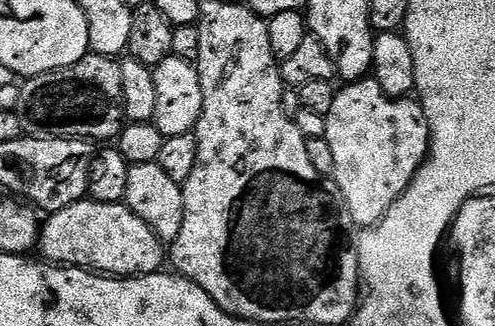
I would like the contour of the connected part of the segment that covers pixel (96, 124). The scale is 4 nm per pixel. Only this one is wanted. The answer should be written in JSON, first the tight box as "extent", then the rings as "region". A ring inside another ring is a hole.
{"extent":[17,52,124,144],"region":[[[93,52],[76,64],[52,72],[44,72],[21,83],[17,112],[22,117],[22,129],[27,135],[40,138],[84,138],[102,144],[105,138],[117,139],[122,132],[124,87],[115,59]]]}

